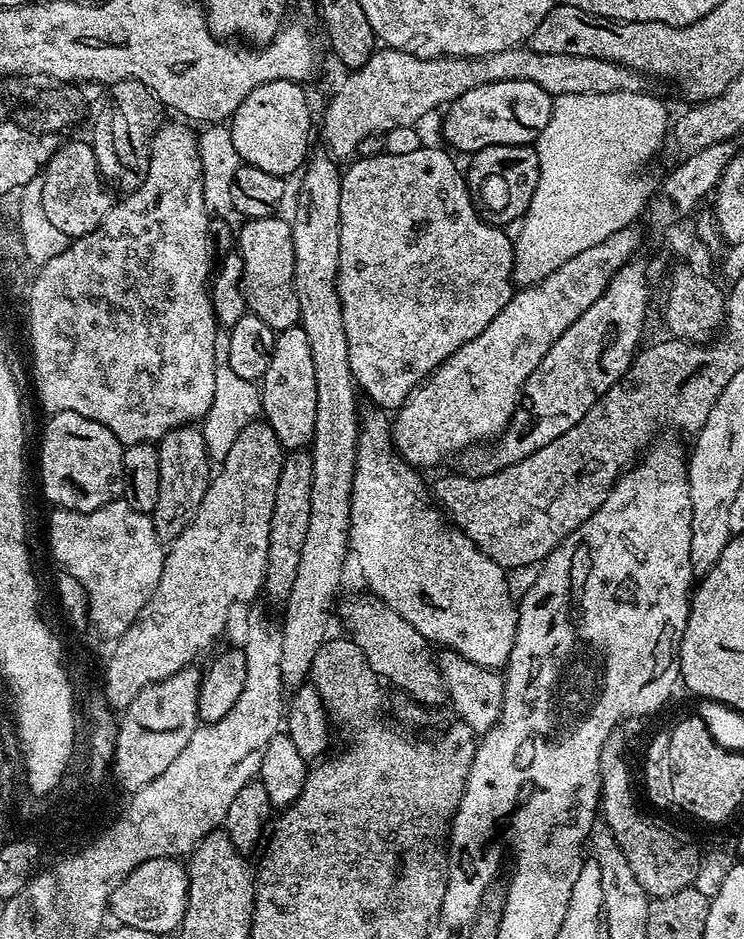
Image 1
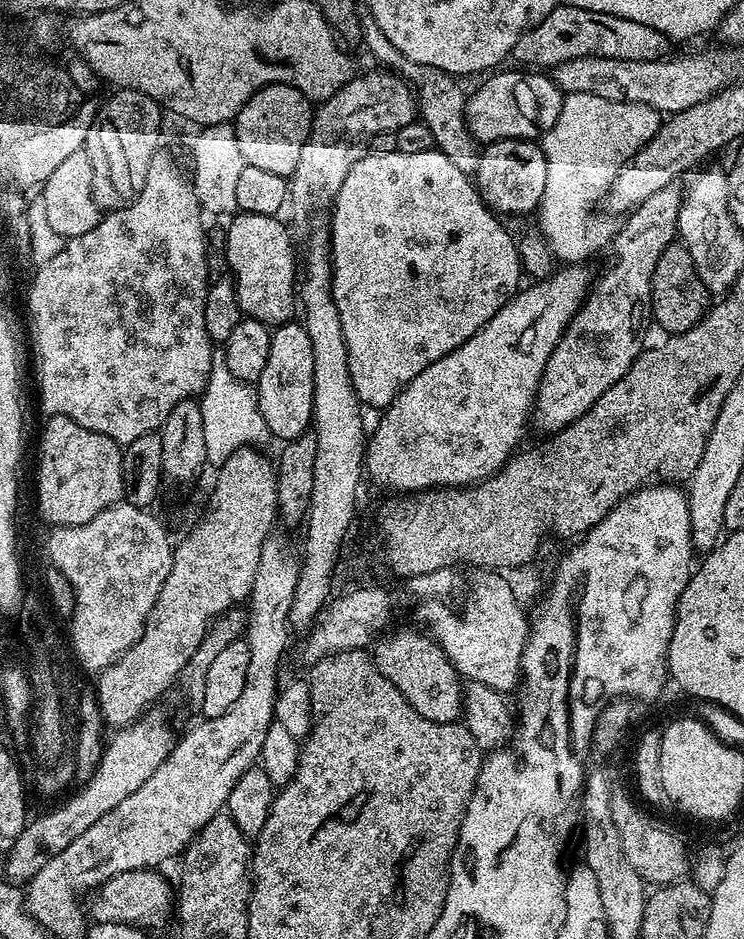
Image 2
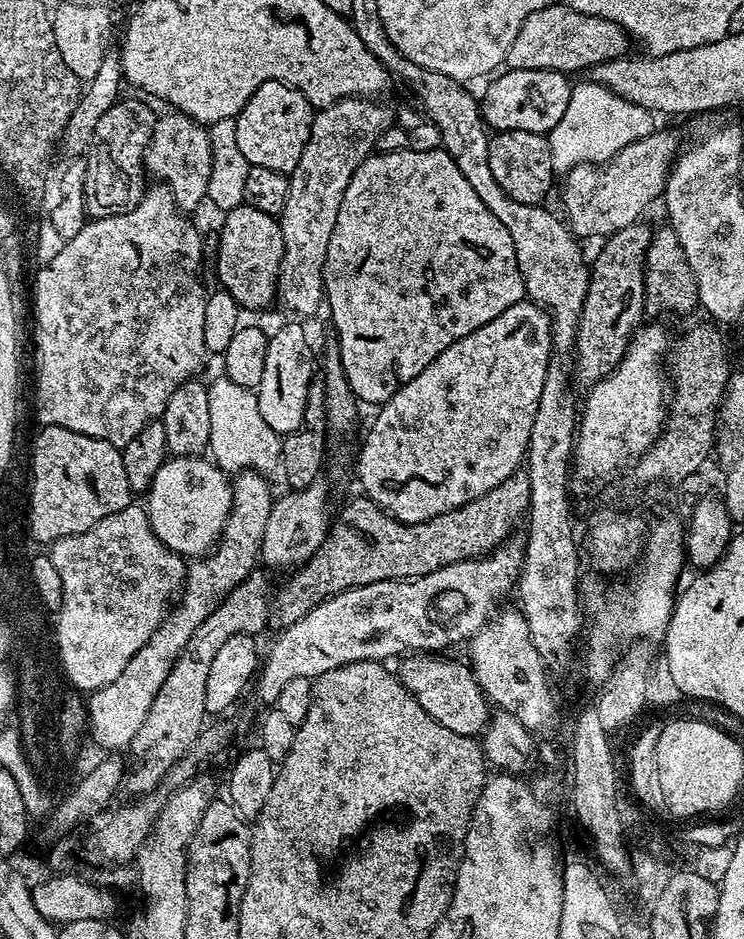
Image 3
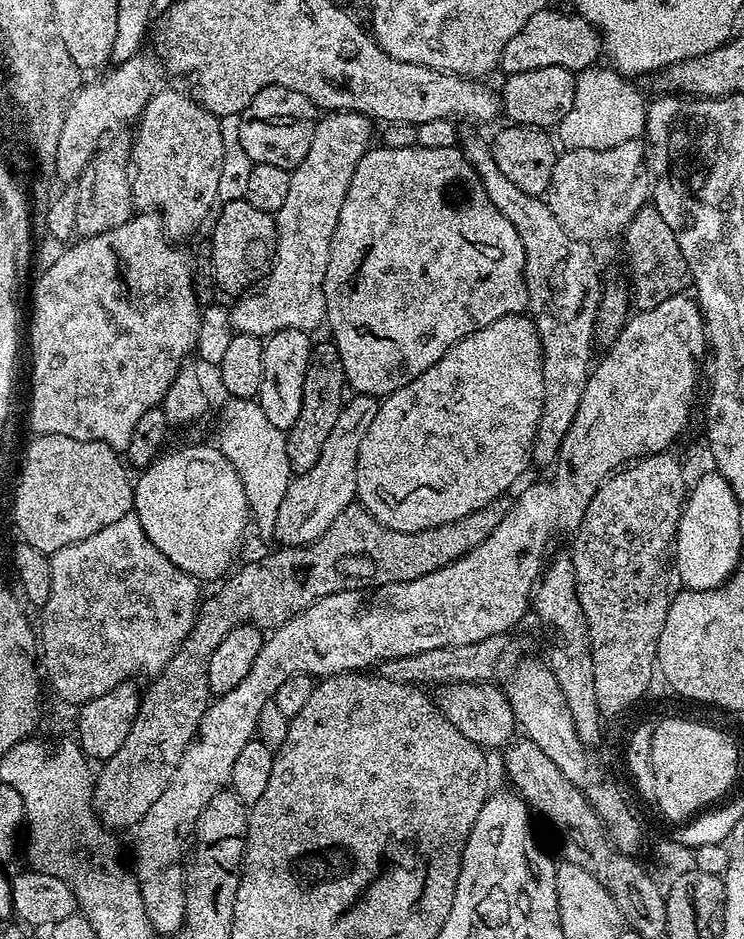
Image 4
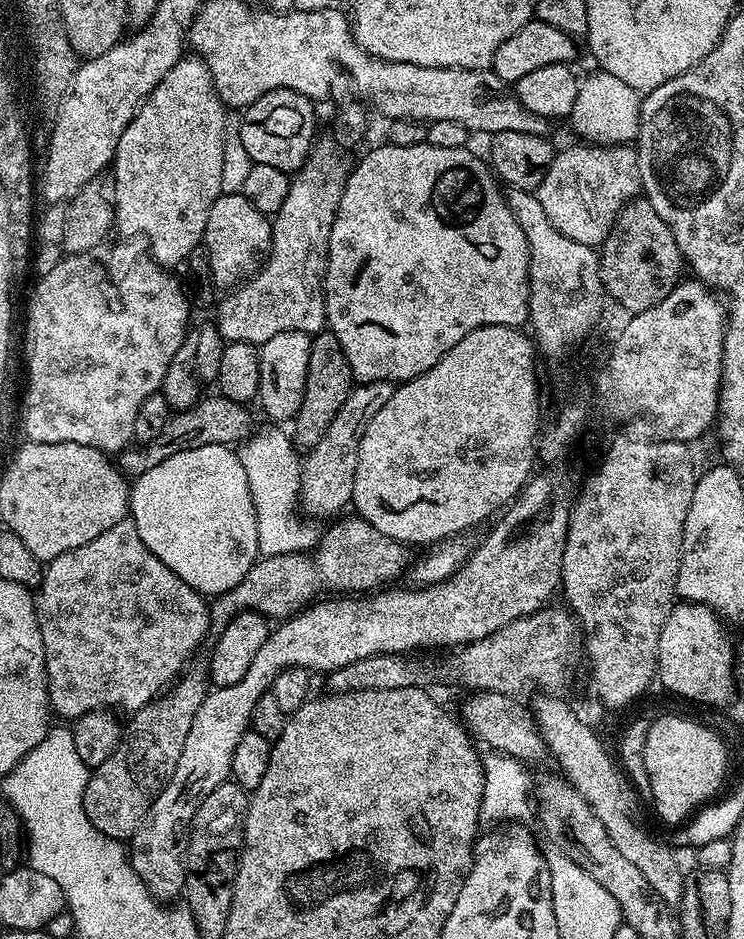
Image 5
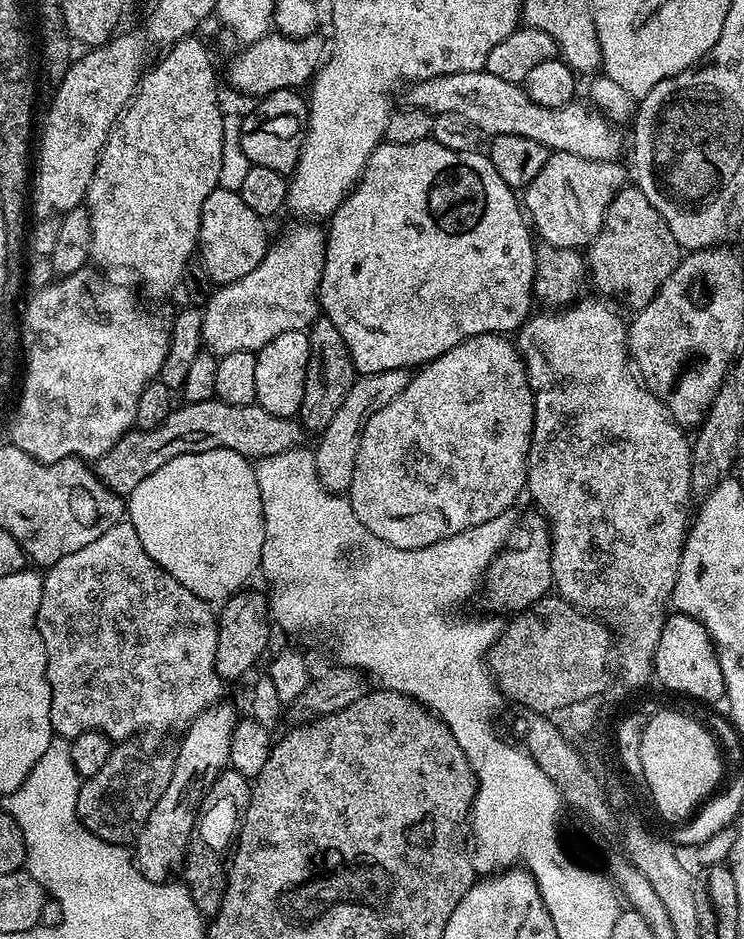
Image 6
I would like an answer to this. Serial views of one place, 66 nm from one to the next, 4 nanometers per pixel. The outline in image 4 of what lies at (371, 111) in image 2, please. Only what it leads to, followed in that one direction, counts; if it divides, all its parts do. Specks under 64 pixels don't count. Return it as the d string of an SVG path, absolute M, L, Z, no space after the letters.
M328 112L316 122L314 142L306 158L291 169L290 191L276 217L276 252L272 268L255 290L231 305L232 327L236 332L267 338L278 330L293 328L311 333L326 320L326 262L330 262L330 242L338 226L342 202L358 162L374 140L373 121L360 112Z

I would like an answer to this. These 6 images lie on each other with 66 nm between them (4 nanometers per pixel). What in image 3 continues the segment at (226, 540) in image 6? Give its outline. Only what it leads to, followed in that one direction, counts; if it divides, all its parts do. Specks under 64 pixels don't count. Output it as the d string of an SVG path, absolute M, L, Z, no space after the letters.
M172 456L154 474L154 482L146 493L146 511L150 526L158 539L171 550L185 558L199 558L215 549L226 526L226 518L232 509L232 480L229 473L219 468L211 459L199 456Z

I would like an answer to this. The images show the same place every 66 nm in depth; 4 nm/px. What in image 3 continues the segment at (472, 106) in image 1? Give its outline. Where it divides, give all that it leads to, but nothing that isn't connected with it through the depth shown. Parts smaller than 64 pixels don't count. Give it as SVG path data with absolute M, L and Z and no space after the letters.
M508 68L501 71L492 82L484 92L484 100L482 96L479 101L479 106L485 125L496 132L530 130L547 134L554 126L558 126L562 114L566 114L566 106L570 106L573 81L562 72Z

